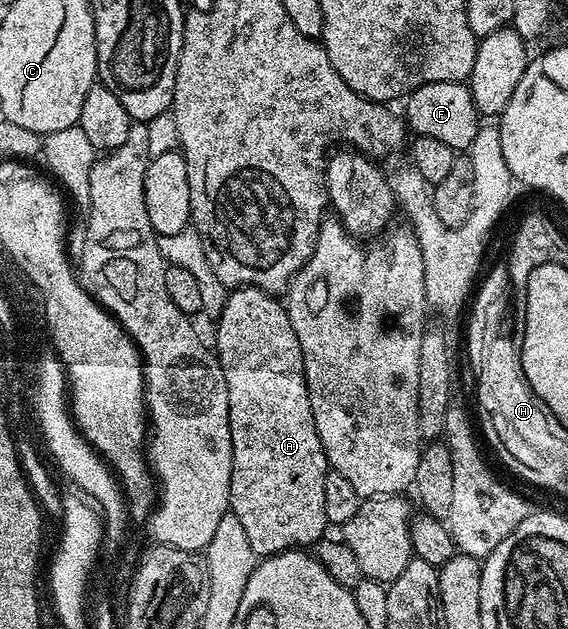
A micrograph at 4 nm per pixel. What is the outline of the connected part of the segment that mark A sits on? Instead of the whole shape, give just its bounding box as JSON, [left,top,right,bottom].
[215,287,331,555]

